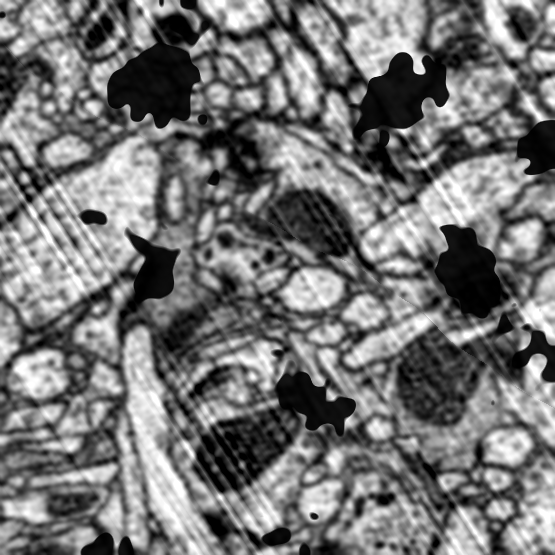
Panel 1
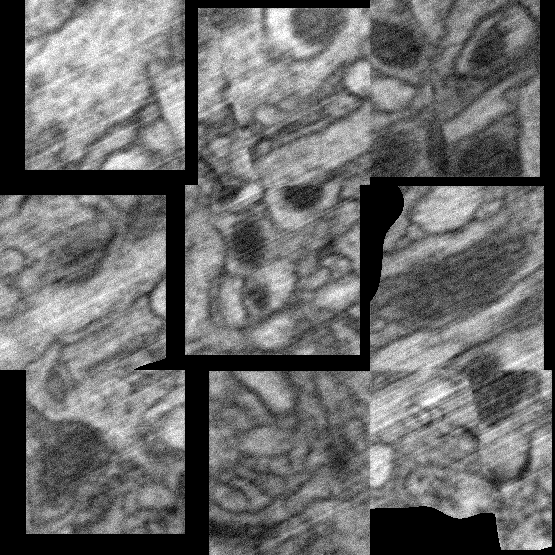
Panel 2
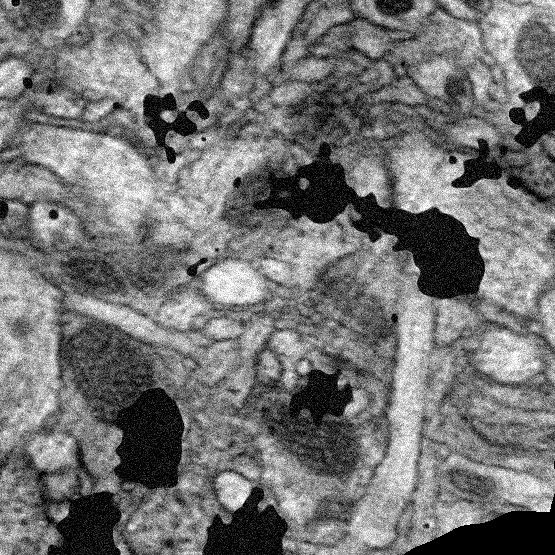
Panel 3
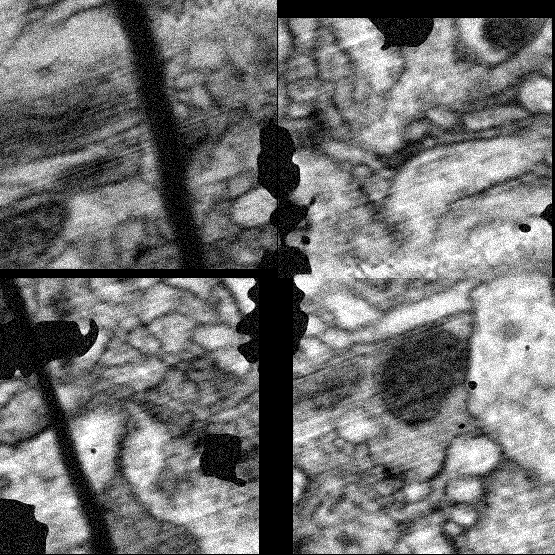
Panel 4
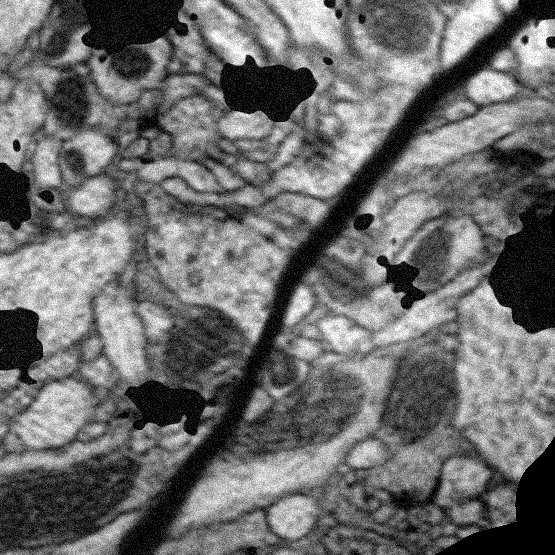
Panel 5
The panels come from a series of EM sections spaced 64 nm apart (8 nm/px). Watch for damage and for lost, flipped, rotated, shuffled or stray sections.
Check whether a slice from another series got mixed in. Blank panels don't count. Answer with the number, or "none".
none

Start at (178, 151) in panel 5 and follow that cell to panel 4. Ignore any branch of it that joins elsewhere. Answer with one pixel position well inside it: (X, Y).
(174, 329)

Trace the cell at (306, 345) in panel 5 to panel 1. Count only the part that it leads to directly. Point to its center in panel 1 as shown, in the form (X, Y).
(329, 335)

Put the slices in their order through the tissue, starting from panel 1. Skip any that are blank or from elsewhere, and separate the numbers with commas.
1, 3, 4, 2, 5

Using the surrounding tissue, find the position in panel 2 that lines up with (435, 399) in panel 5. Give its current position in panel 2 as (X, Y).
(516, 377)

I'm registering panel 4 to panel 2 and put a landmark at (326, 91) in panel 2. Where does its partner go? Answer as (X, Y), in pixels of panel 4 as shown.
(501, 102)

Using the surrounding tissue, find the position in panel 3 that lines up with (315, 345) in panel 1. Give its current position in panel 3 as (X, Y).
(239, 338)

